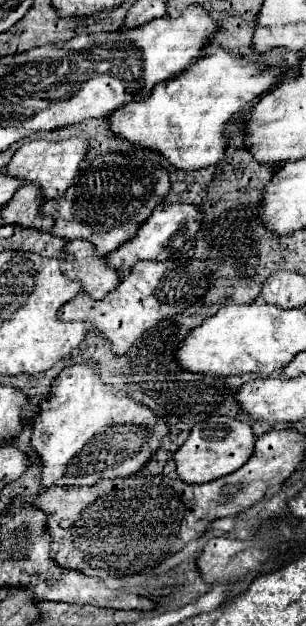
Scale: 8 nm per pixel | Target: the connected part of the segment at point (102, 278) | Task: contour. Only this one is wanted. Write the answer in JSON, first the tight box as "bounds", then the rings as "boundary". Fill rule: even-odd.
{"bounds":[62,241,118,299],"boundary":[[[68,241],[66,253],[72,255],[72,261],[62,263],[62,273],[66,277],[78,279],[84,293],[94,299],[102,299],[118,285],[118,273],[104,265],[102,257],[94,255],[94,245],[88,241]]]}

